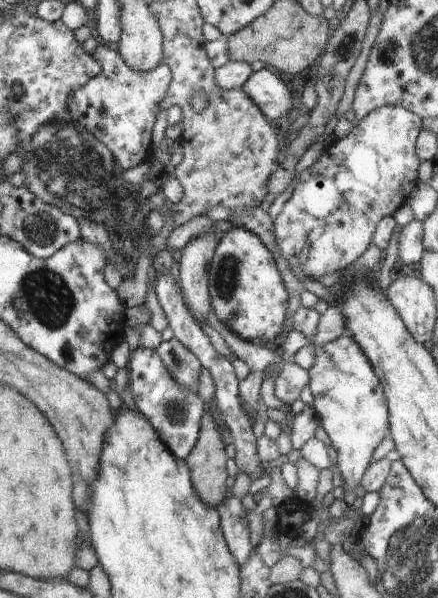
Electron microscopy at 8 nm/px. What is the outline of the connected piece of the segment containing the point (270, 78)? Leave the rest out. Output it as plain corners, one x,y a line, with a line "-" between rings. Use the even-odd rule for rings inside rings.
265,66
253,73
242,87
251,101
258,105
268,121
274,122
292,111
294,91
288,83
282,82
273,69

